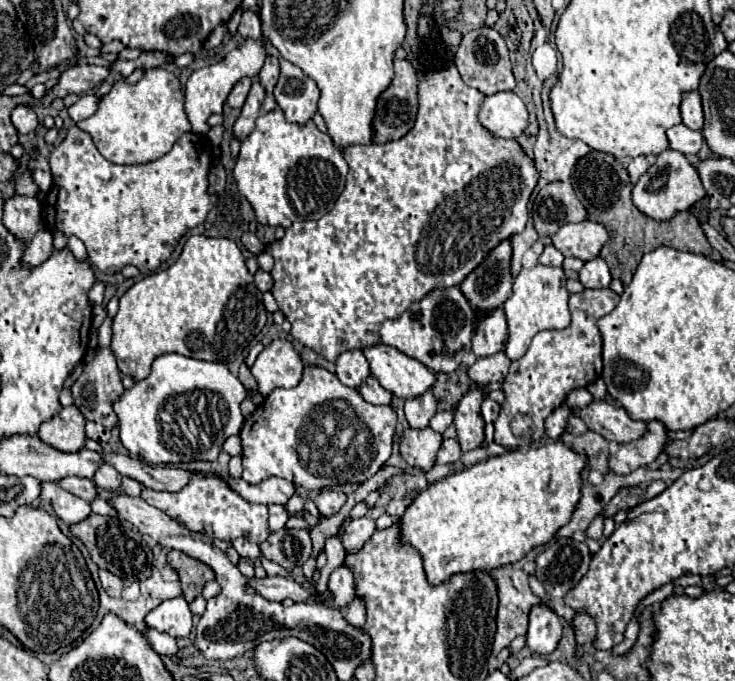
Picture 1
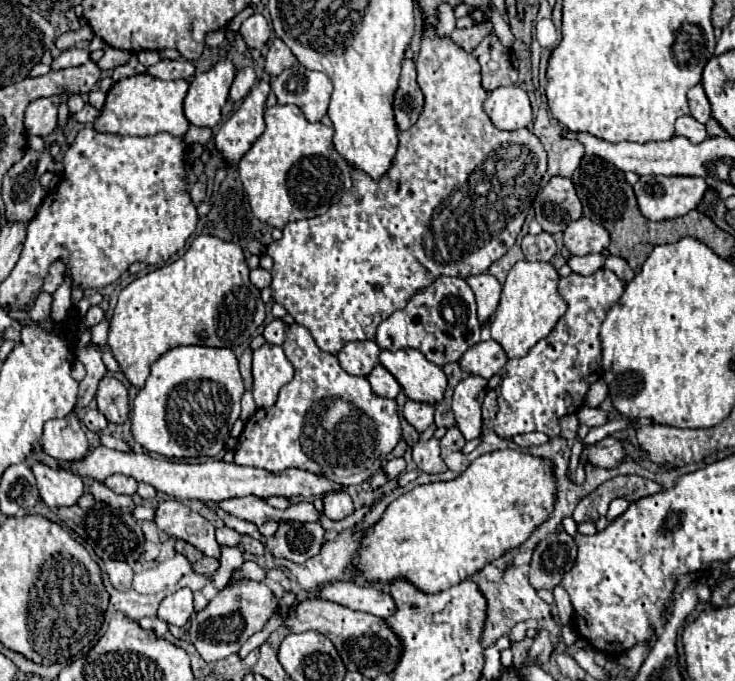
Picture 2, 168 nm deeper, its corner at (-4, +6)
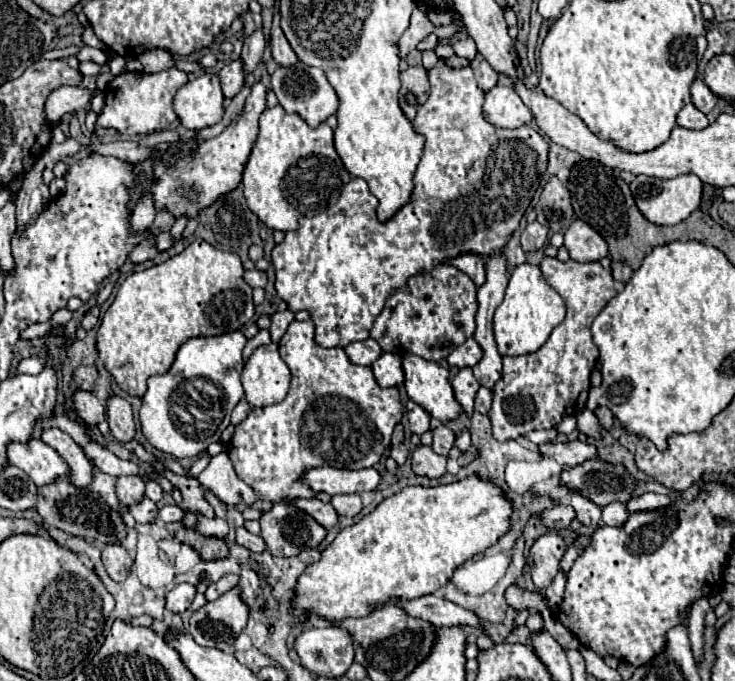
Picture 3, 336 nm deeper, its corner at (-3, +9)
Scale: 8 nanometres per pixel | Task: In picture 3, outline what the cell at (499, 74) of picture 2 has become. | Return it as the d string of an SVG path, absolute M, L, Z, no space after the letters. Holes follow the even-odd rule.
M476 55L476 59L472 61L472 71L482 91L490 91L498 81L498 73L486 63L486 59L482 59L482 55Z

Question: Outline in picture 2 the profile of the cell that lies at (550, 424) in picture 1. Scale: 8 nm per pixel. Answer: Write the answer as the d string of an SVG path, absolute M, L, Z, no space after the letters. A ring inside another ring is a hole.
M567 414L567 416L563 416L560 420L560 436L562 438L575 438L578 427L579 421L576 414Z

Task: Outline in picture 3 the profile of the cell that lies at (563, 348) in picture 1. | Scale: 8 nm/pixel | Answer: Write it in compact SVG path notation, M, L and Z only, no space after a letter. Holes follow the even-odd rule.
M544 257L540 271L548 285L564 297L568 311L566 319L552 329L548 341L536 353L504 357L502 379L492 389L494 401L488 411L492 433L498 441L518 439L534 429L552 429L562 421L562 417L578 415L586 407L590 373L598 359L590 327L606 303L624 289L624 283L616 281L600 263L578 263L574 259L558 261L556 257Z

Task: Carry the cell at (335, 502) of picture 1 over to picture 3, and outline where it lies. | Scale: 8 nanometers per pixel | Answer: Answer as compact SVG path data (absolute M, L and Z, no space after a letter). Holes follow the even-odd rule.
M334 495L332 505L338 511L338 515L344 515L344 517L354 517L362 511L360 495Z

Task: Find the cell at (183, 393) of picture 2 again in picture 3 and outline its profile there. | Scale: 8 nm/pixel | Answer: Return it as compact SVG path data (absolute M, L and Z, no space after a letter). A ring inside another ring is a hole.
M242 331L188 339L178 349L170 371L148 379L148 391L142 397L140 423L146 439L158 451L176 459L196 457L204 453L210 443L220 441L222 431L230 425L232 409L244 397L240 383L244 345L246 337Z

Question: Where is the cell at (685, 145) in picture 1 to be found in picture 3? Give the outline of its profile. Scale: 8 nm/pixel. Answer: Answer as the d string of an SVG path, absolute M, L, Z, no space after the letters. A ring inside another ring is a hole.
M688 103L678 113L678 125L686 129L704 129L708 127L708 119L702 111L698 111L692 103Z

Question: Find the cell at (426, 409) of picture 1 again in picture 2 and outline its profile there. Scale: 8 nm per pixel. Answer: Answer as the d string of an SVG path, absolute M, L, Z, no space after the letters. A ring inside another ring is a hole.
M407 400L403 406L403 416L407 418L407 422L421 434L425 432L431 424L433 424L433 414L435 414L435 406L427 404L427 402L415 402L415 400Z

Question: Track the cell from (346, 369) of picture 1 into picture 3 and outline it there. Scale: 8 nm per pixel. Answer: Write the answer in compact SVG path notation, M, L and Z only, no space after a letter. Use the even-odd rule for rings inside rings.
M370 337L362 341L354 341L346 347L346 355L356 365L372 365L380 357L380 353L382 353L380 345Z

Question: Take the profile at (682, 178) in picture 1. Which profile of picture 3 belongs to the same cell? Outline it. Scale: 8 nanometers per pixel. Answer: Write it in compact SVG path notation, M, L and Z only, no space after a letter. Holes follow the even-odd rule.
M638 175L630 183L630 191L634 195L636 207L640 213L656 225L678 225L682 223L692 211L700 207L700 195L702 195L702 181L696 175L678 175L674 179L656 179Z

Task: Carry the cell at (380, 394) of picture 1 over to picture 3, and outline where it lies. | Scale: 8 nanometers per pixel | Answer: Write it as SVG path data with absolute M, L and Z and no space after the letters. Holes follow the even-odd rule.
M382 353L372 363L374 377L380 387L394 387L404 383L404 371L402 371L402 357L396 353Z

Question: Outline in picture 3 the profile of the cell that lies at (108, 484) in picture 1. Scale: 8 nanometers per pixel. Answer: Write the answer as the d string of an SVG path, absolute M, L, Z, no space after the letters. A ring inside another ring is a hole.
M118 477L116 493L124 507L132 507L144 499L144 481L140 477Z

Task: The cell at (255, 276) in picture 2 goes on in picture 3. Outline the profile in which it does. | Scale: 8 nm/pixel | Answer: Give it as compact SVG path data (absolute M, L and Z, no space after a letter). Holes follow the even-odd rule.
M252 269L252 271L244 271L244 281L250 287L266 287L266 273Z

